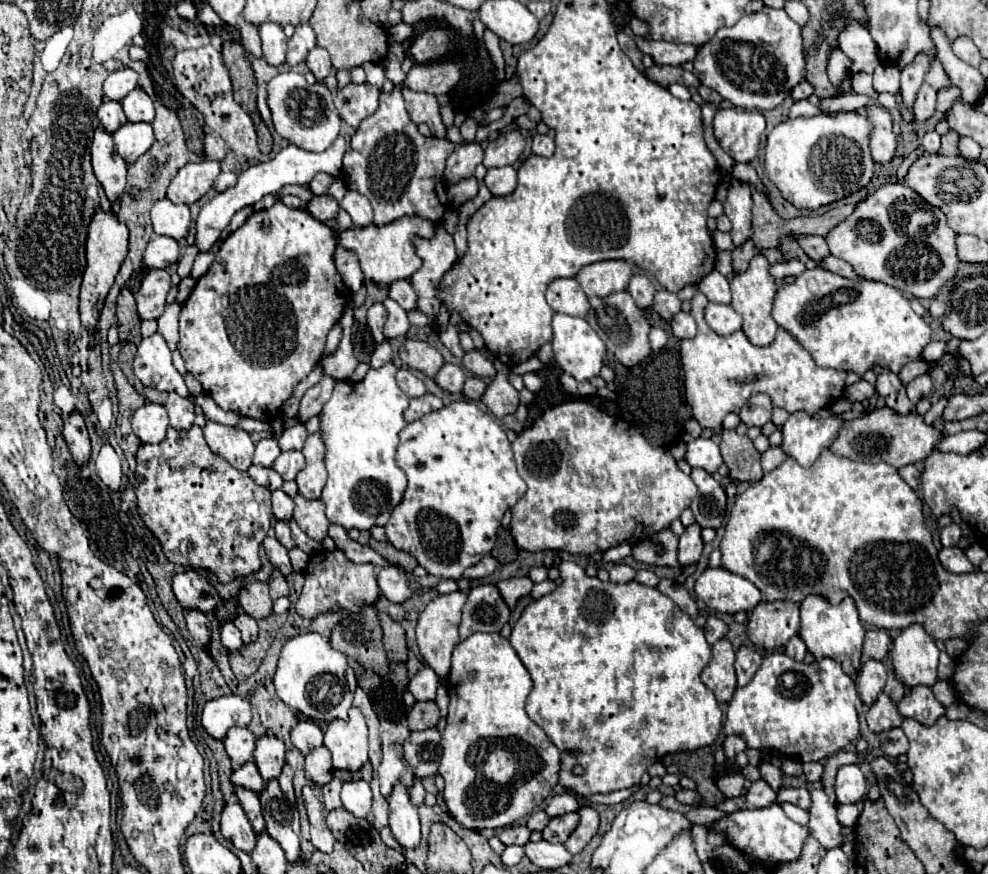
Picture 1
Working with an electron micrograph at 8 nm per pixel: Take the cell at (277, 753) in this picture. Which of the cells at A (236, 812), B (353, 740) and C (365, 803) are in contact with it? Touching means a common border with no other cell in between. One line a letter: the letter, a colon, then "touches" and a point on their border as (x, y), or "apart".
A: apart
B: apart
C: apart

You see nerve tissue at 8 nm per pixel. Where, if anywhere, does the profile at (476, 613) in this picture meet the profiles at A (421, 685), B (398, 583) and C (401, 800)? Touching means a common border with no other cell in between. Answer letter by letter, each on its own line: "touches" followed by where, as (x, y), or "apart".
A: apart
B: apart
C: apart

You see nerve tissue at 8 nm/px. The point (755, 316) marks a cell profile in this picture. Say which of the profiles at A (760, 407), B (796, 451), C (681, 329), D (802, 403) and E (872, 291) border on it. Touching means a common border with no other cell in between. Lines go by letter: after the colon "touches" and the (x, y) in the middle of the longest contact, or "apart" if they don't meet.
A: apart
B: apart
C: apart
D: touches (757, 345)
E: touches (771, 309)

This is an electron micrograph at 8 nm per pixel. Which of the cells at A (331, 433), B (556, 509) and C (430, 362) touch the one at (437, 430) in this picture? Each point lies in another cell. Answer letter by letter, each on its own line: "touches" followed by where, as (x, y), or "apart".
A: touches (401, 470)
B: touches (519, 476)
C: apart

